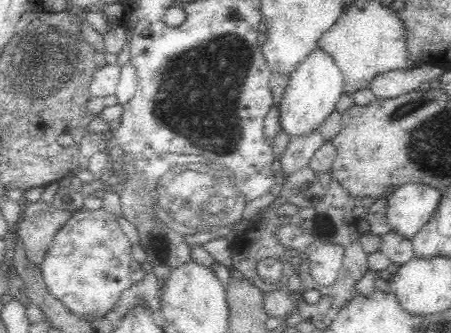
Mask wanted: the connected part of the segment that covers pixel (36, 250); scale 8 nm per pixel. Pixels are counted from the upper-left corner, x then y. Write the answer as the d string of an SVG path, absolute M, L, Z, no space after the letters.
M41 200L24 204L17 233L34 264L40 265L57 231L72 218L73 213L73 210L43 205Z

